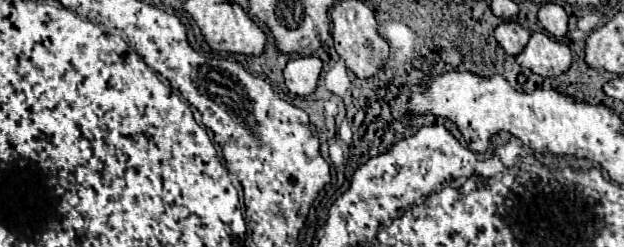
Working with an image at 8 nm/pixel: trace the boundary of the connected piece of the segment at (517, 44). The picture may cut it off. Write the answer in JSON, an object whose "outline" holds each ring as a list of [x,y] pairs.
{"outline":[[[504,21],[496,27],[494,37],[508,55],[516,57],[526,47],[526,43],[530,39],[530,31],[524,29],[522,25],[518,25],[516,21]]]}

